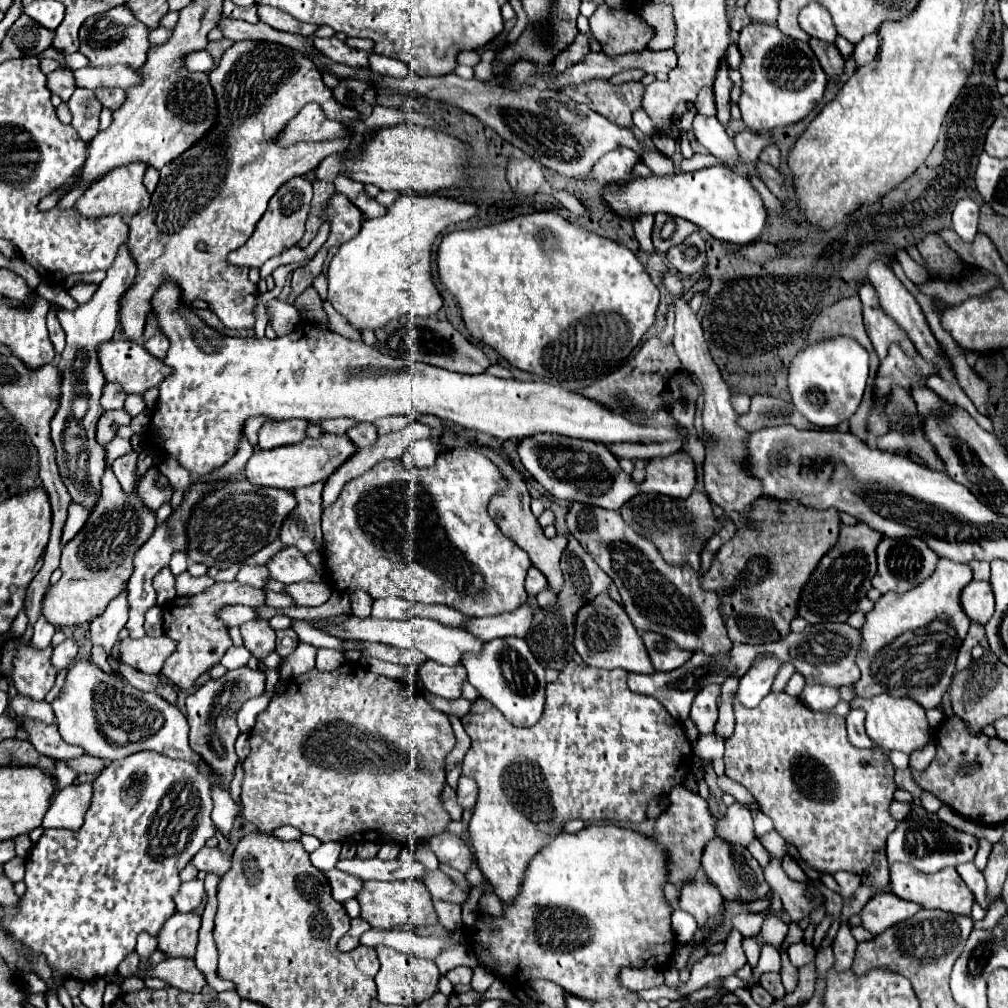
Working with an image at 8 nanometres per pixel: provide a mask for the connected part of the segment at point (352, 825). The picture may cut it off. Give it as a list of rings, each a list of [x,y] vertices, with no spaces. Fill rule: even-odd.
[[[345,662],[337,670],[331,670],[331,672],[321,672],[321,670],[313,668],[313,678],[309,678],[309,674],[295,676],[287,684],[287,690],[283,694],[277,694],[275,698],[271,698],[269,706],[257,716],[257,722],[249,734],[249,744],[251,744],[251,752],[243,760],[245,780],[243,780],[241,802],[243,802],[243,816],[251,824],[255,824],[257,830],[261,830],[261,832],[271,832],[275,828],[289,824],[289,826],[299,828],[303,834],[311,834],[311,836],[319,838],[321,842],[417,844],[417,842],[423,842],[435,834],[441,834],[445,830],[445,824],[449,822],[447,812],[439,804],[439,794],[445,786],[445,756],[455,746],[455,736],[453,736],[447,714],[431,708],[423,696],[407,696],[405,698],[405,688],[393,678],[373,674],[369,670],[367,670],[367,678],[365,678],[365,666],[359,662]],[[347,726],[351,732],[349,736],[353,736],[353,744],[347,744]],[[363,738],[369,738],[369,740],[381,742],[381,744],[365,744]]]

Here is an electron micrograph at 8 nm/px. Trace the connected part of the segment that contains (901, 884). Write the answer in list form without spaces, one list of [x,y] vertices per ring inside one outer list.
[[[895,862],[889,868],[889,888],[895,896],[909,902],[917,902],[923,908],[939,908],[943,912],[953,912],[953,914],[971,914],[973,892],[965,886],[965,882],[961,880],[955,868],[945,868],[935,874],[925,874],[925,872],[917,872],[917,868],[909,864]]]

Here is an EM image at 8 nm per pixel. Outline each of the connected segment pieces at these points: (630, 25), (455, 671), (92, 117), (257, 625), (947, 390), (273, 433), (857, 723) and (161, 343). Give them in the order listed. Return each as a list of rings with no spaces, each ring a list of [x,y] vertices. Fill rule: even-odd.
[[[599,6],[595,10],[595,14],[589,18],[589,26],[593,36],[601,42],[603,52],[609,56],[641,52],[653,38],[651,32],[641,22],[637,22],[633,12],[615,12],[607,6]]]
[[[427,660],[419,668],[419,676],[431,694],[447,698],[447,700],[459,698],[461,684],[463,684],[463,680],[467,680],[463,666],[443,666],[433,660]]]
[[[77,86],[73,96],[67,102],[73,120],[71,126],[77,130],[77,134],[81,136],[83,142],[91,142],[95,138],[95,134],[99,132],[99,102],[93,90],[85,90],[83,86]]]
[[[255,618],[241,624],[241,636],[245,648],[251,650],[253,656],[259,660],[263,660],[269,652],[275,650],[275,630],[263,618]]]
[[[929,374],[929,376],[927,376],[923,382],[925,382],[925,386],[935,390],[938,395],[945,398],[948,402],[957,404],[958,406],[961,406],[967,410],[967,412],[969,412],[969,414],[982,428],[985,428],[988,432],[994,433],[994,427],[991,419],[981,415],[977,411],[973,405],[973,402],[958,384],[943,382],[943,380],[941,380],[937,374],[933,374],[933,376]]]
[[[283,420],[283,422],[265,422],[259,430],[259,448],[271,450],[277,446],[299,444],[307,438],[305,420]]]
[[[851,710],[847,714],[847,732],[849,732],[849,742],[855,748],[873,748],[873,742],[869,740],[869,736],[865,734],[865,712],[863,710]]]
[[[157,334],[151,340],[145,342],[145,348],[155,356],[155,358],[165,358],[167,350],[169,350],[169,338],[165,338],[165,334]]]

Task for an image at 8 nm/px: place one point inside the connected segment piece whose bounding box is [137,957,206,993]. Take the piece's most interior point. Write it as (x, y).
(181, 973)

